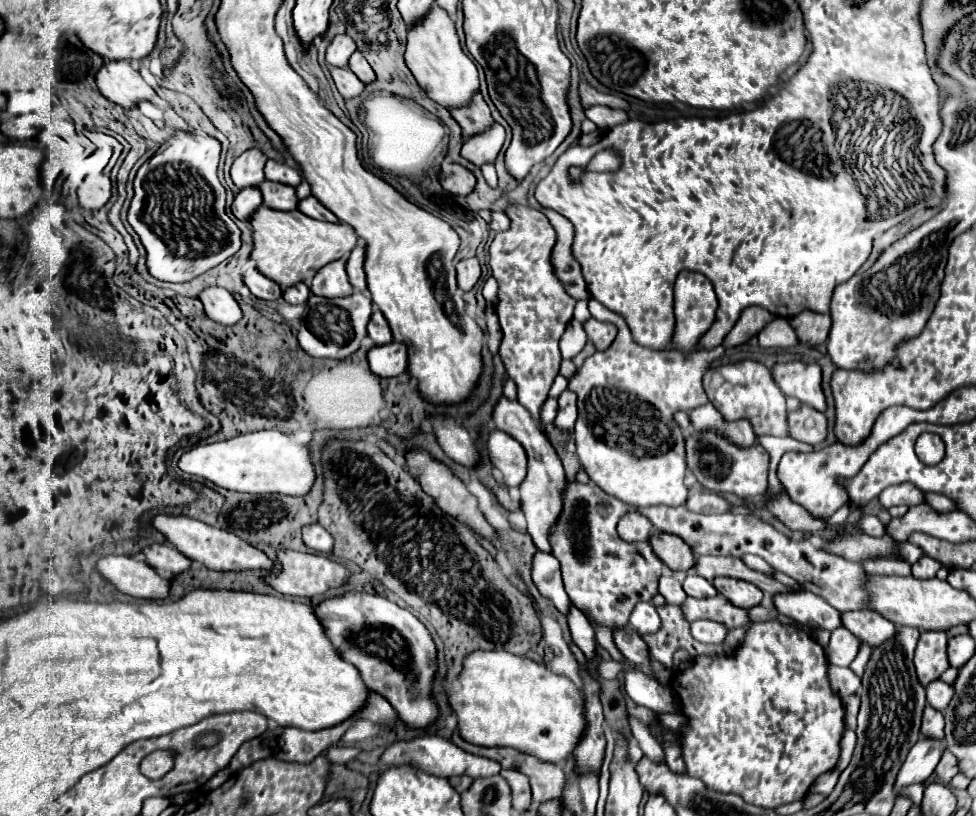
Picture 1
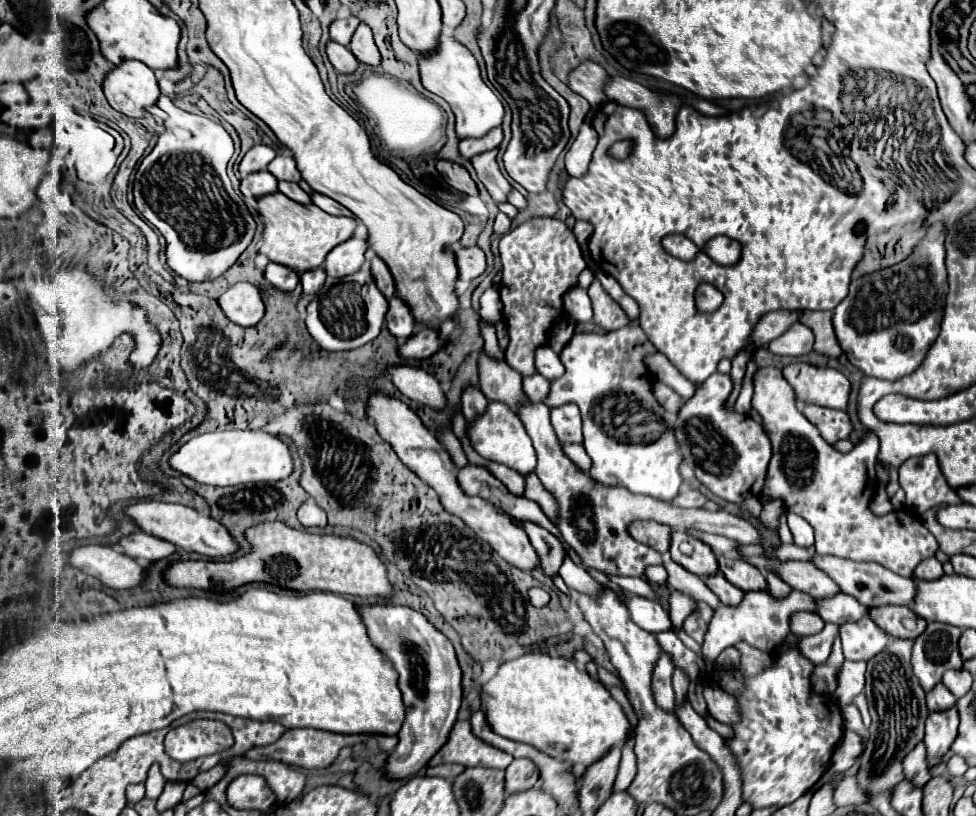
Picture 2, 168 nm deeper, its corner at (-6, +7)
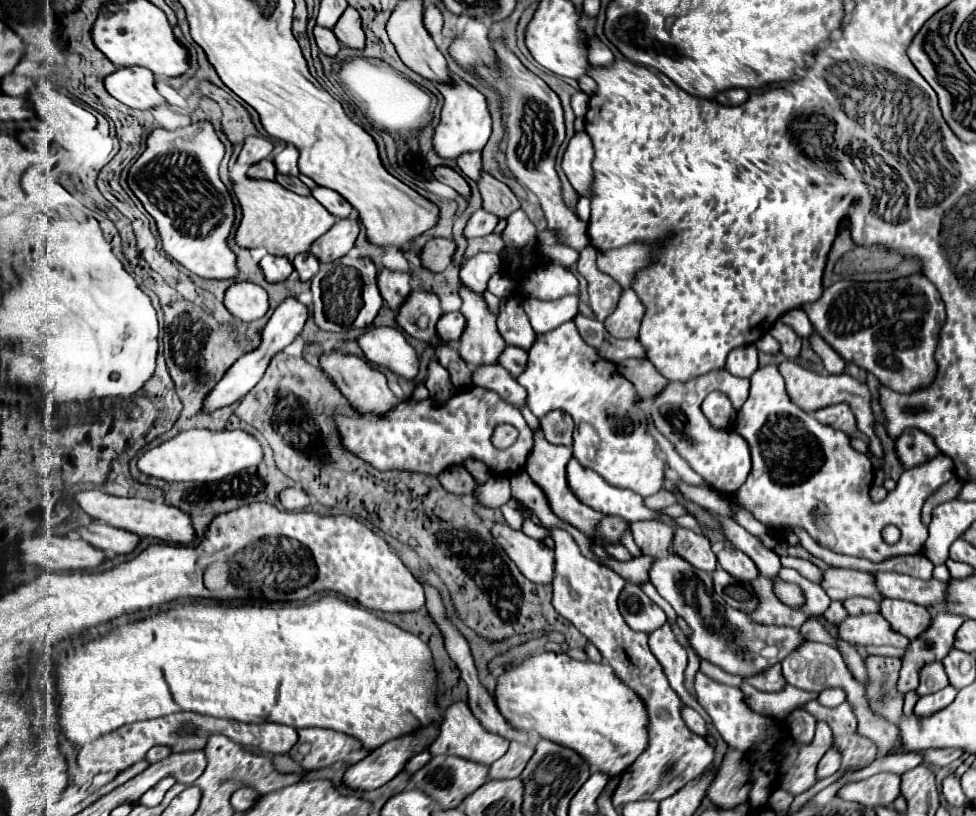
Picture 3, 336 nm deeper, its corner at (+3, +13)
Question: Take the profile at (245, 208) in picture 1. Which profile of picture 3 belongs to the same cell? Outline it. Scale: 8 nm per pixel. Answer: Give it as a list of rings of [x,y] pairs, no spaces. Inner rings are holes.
[[[263,159],[263,161],[259,161],[259,163],[255,163],[247,169],[247,177],[251,177],[251,179],[269,179],[269,181],[273,181],[275,175],[277,175],[277,171],[275,171],[275,165],[273,165],[271,159]]]

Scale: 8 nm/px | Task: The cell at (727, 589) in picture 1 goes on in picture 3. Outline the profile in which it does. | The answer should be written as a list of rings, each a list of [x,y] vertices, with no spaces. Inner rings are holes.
[[[725,547],[717,553],[717,561],[719,565],[729,573],[733,575],[735,579],[741,579],[741,581],[753,581],[759,571],[755,567],[755,563],[743,553],[743,551],[737,551],[735,547]]]

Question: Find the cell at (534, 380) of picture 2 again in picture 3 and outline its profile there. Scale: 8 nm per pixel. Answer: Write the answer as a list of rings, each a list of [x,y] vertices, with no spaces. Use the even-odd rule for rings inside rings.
[[[505,347],[505,351],[499,357],[499,365],[505,367],[513,377],[521,375],[521,371],[525,371],[525,363],[527,363],[527,353],[521,351],[519,347]]]

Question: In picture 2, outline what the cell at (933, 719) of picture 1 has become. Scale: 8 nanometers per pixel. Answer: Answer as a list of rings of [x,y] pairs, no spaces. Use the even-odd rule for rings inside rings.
[[[938,683],[930,693],[926,693],[926,703],[928,703],[928,709],[934,711],[934,709],[948,709],[950,705],[956,703],[956,699],[942,683]]]

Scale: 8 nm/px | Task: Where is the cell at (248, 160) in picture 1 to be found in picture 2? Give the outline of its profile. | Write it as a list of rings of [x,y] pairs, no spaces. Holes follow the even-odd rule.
[[[254,145],[242,159],[240,163],[240,175],[246,177],[250,173],[256,173],[256,171],[262,171],[268,167],[268,163],[276,157],[276,151],[268,145]]]

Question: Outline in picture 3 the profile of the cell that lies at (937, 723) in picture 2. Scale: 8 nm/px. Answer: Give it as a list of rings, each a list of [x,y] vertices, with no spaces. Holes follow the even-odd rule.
[[[951,685],[945,687],[943,691],[925,695],[925,697],[921,697],[921,699],[917,701],[917,705],[915,705],[915,715],[925,717],[925,715],[933,715],[933,713],[937,713],[939,709],[945,709],[947,705],[951,705],[953,699],[955,699],[955,695],[957,695],[957,689],[951,687]]]

